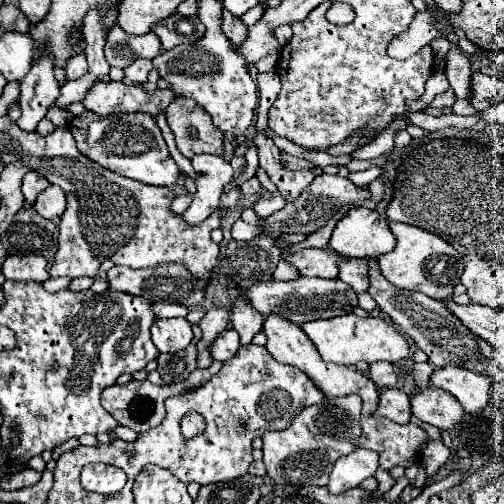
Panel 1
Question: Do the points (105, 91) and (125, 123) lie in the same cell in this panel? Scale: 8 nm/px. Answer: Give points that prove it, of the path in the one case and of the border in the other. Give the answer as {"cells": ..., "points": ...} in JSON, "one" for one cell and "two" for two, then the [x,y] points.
{"cells":"two","points":[[86,110],[92,110],[101,116],[141,111],[155,117]]}

